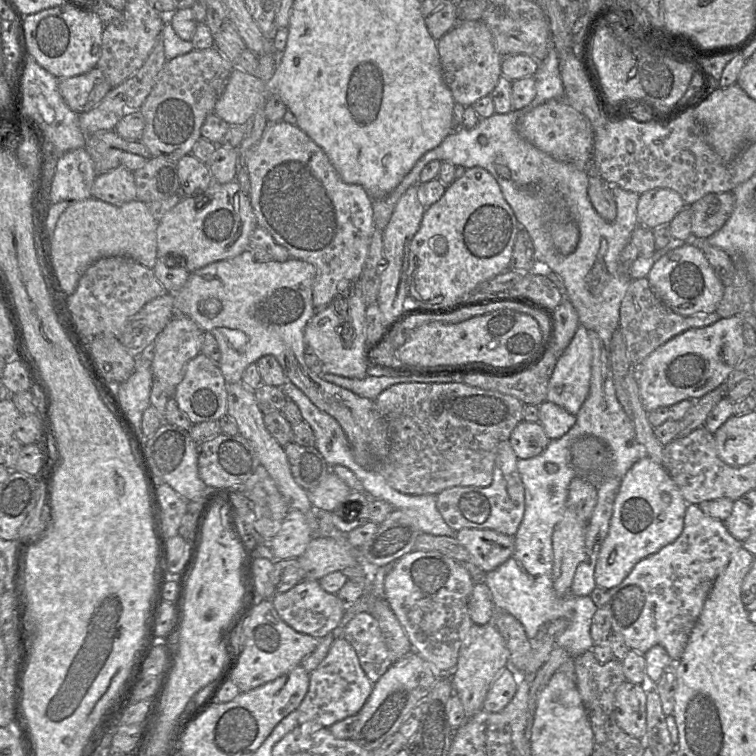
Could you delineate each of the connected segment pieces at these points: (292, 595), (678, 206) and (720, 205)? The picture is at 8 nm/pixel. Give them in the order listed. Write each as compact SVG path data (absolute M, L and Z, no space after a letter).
M303 580L289 591L275 594L271 600L280 618L290 627L319 640L340 625L346 612L337 595L326 592L316 580Z
M654 188L639 195L639 223L653 230L670 221L685 207L681 196L669 188Z
M730 192L709 193L690 205L692 239L706 239L717 232L730 217L735 203Z

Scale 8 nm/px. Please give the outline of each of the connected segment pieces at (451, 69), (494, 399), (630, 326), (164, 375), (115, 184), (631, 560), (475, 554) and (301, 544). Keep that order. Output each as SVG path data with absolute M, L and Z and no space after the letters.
M482 20L457 23L437 41L437 49L442 69L442 77L455 103L468 107L472 106L477 100L491 94L502 75L502 56L495 50L492 34Z
M463 382L399 383L387 388L382 393L380 393L374 400L374 404L388 423L388 430L390 435L389 453L384 459L376 461L367 452L361 449L352 449L354 458L356 462L363 468L371 468L382 475L392 488L399 492L411 495L437 495L443 490L454 486L489 486L493 480L493 469L496 459L497 447L500 442L508 440L517 424L524 420L523 410L525 407L525 404L514 396L502 394L497 391L483 390L477 387L472 387Z
M646 278L632 279L620 306L619 328L622 331L629 361L641 365L645 358L673 337L692 328L713 324L721 317L716 312L680 315L664 304L651 288Z
M175 314L153 341L150 369L154 380L165 383L170 397L183 379L187 363L201 353L204 331L186 316Z
M125 167L98 173L92 186L92 197L122 205L136 199L136 186L133 172Z
M646 456L620 481L608 533L596 562L596 586L610 590L619 585L642 559L674 542L682 533L687 503L665 467Z
M464 528L457 531L455 537L485 573L507 561L515 549L514 536L491 529Z
M290 509L281 529L271 539L270 549L277 559L297 559L305 552L314 535L304 514Z

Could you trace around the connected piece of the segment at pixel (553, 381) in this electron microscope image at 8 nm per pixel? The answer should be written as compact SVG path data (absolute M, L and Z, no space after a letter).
M580 324L556 362L549 378L546 401L576 416L589 393L591 363L590 338L586 328Z

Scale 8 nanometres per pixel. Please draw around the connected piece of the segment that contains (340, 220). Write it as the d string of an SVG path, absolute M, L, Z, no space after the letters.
M283 120L267 121L260 141L245 160L245 167L250 180L249 200L257 225L286 248L291 258L308 262L316 269L312 287L315 309L324 309L336 298L348 298L361 277L374 232L373 200L365 189L345 183L324 151L298 126Z

